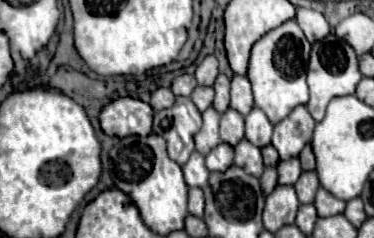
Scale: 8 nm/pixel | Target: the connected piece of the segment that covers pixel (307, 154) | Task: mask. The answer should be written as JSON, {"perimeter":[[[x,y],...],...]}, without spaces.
{"perimeter":[[[310,144],[300,152],[300,162],[302,162],[302,170],[316,170],[316,158]]]}

